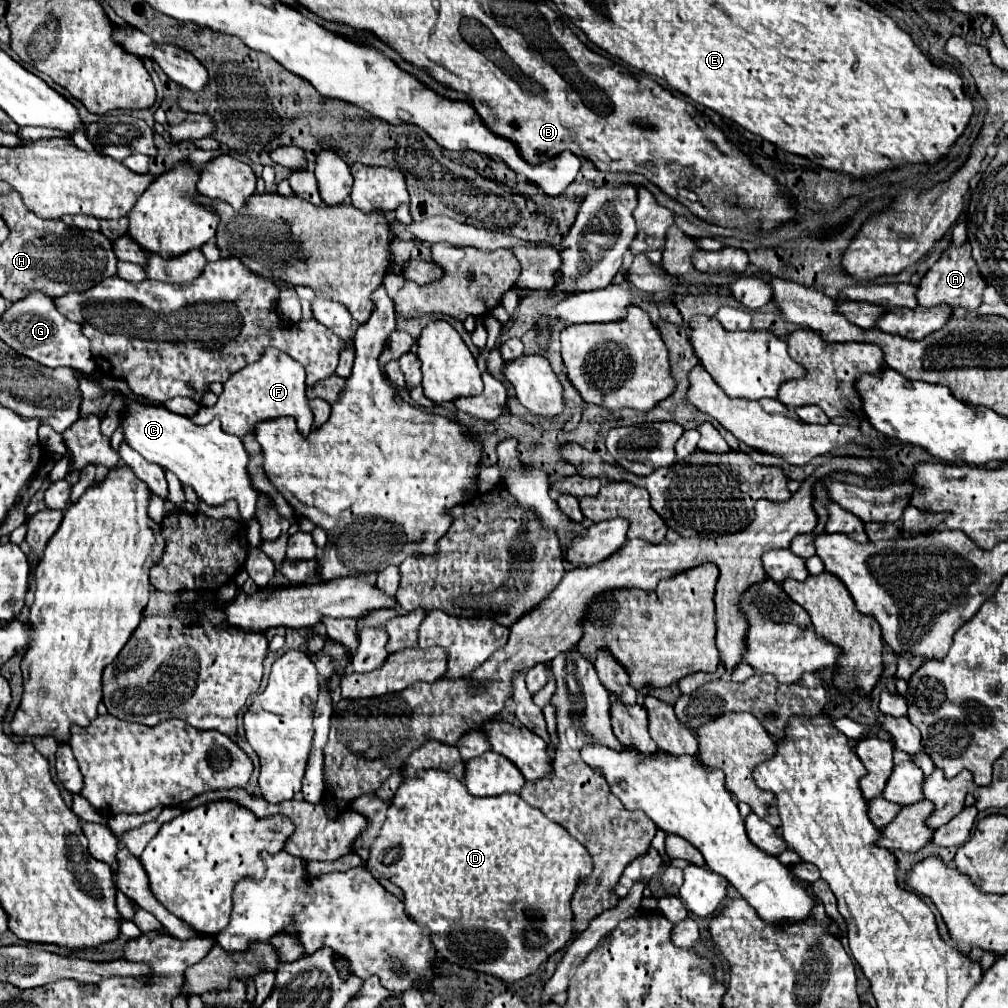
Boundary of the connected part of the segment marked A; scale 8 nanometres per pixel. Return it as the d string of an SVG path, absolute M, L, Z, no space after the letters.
M965 241L959 247L949 243L949 247L941 253L941 257L931 265L931 269L921 279L917 291L917 303L921 307L935 307L939 303L947 303L949 307L961 305L967 311L977 311L977 307L981 305L983 287L985 287L985 279L981 277L977 261L971 255L971 243Z

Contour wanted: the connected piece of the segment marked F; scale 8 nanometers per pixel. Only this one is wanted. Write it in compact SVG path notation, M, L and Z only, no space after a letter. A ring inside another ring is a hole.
M269 347L261 355L261 359L245 365L241 371L233 373L223 383L223 393L219 395L219 399L213 407L199 407L197 415L191 419L199 425L219 419L225 433L243 437L245 433L251 433L259 421L283 417L283 415L295 417L301 433L311 431L313 415L311 415L307 397L305 397L305 369L297 361L293 361L287 353L283 353L275 347Z

